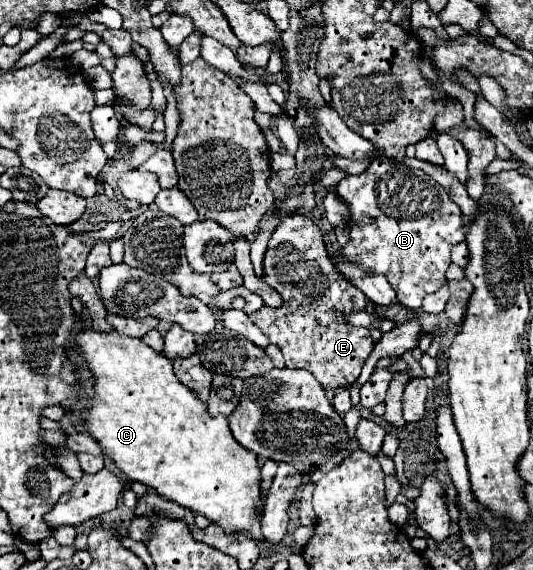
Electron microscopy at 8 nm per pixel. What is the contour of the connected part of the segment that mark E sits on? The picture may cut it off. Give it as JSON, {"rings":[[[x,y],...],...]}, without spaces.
{"rings":[[[287,215],[287,219],[281,219],[279,227],[275,229],[265,261],[263,261],[263,279],[267,285],[275,287],[275,291],[283,297],[283,305],[277,309],[263,307],[257,313],[251,313],[249,319],[265,333],[269,335],[271,343],[277,345],[285,357],[285,363],[289,369],[307,369],[315,375],[315,379],[321,383],[325,391],[337,389],[337,387],[351,387],[357,377],[361,375],[361,369],[371,355],[373,339],[367,329],[353,327],[347,317],[357,311],[365,311],[365,295],[355,289],[343,275],[335,269],[333,261],[327,257],[327,249],[323,243],[323,235],[319,227],[305,215]]]}

